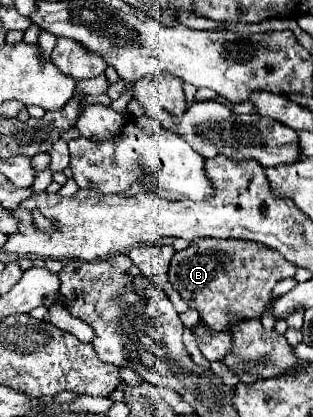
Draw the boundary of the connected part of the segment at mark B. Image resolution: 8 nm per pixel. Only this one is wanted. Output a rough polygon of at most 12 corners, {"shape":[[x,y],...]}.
{"shape":[[201,238],[169,282],[219,332],[259,316],[297,266],[277,250]]}

